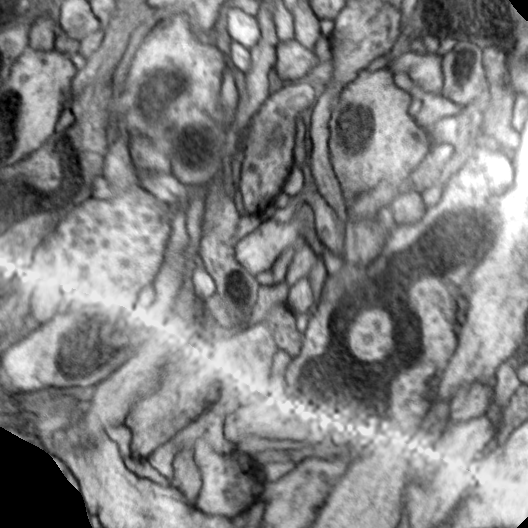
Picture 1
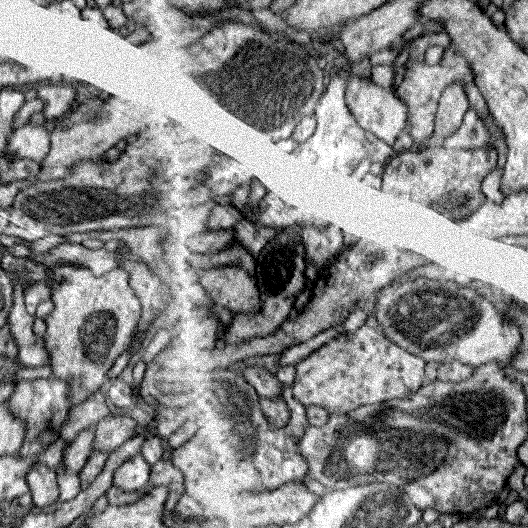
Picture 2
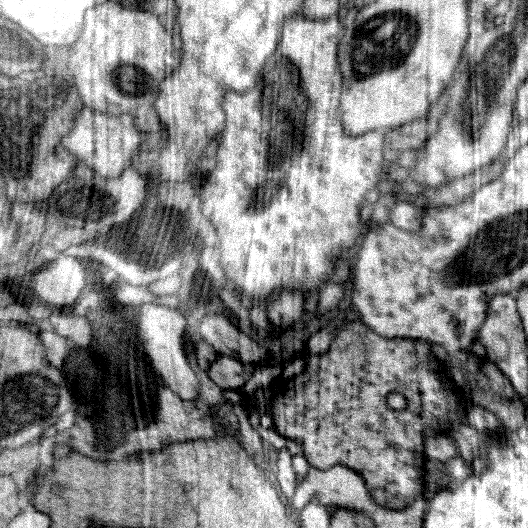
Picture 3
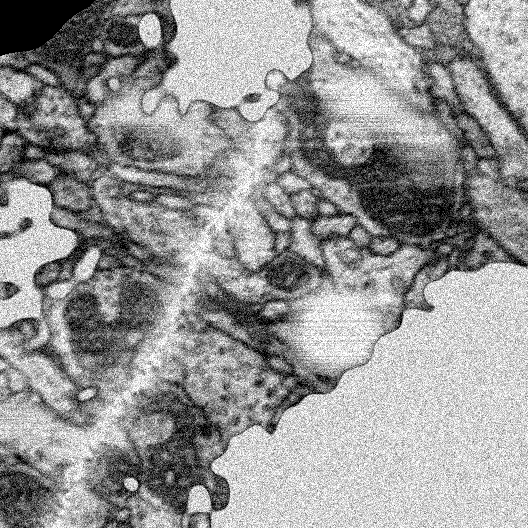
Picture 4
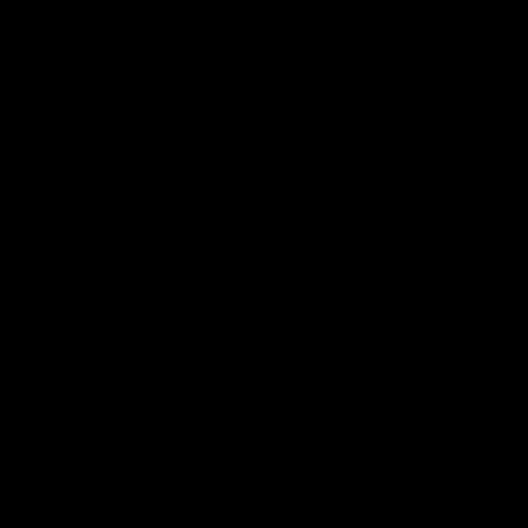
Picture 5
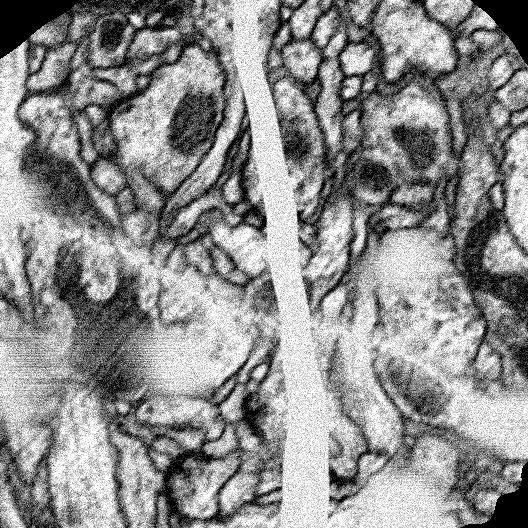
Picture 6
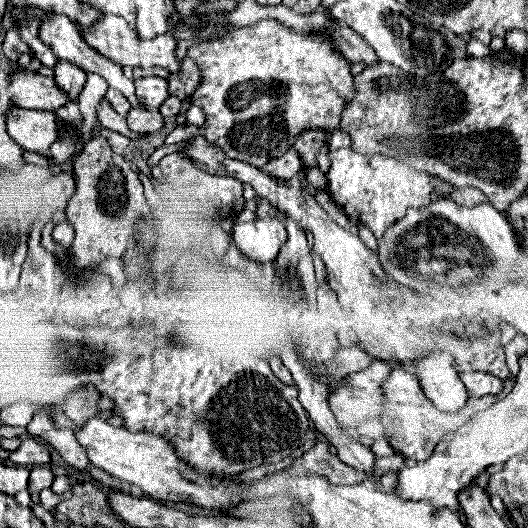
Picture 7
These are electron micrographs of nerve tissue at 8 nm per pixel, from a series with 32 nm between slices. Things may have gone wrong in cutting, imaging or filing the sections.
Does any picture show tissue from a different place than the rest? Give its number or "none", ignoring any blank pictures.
3

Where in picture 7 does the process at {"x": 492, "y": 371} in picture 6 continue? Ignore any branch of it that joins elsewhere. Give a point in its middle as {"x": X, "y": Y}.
{"x": 466, "y": 197}

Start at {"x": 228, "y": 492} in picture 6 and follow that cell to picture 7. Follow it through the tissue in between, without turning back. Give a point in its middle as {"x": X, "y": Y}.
{"x": 444, "y": 387}

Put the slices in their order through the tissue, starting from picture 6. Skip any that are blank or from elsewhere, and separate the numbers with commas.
6, 1, 4, 2, 7

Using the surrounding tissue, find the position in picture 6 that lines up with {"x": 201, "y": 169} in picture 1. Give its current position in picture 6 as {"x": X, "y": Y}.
{"x": 361, "y": 190}

